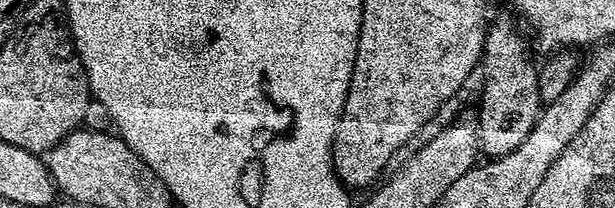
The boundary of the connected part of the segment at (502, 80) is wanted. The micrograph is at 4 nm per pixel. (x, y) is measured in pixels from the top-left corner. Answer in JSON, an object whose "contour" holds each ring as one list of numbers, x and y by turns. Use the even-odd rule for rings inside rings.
{"contour":[[500,17,495,18,494,23,489,24,488,34,486,35,486,39,484,40,484,55,482,58,482,73,484,69,484,98,480,101,480,117,478,116,478,136,480,139,480,147,483,153,483,156,488,159,495,159,498,157,505,157,506,155,510,155,517,149,518,147,522,147,522,143,528,136,532,134,532,128,536,125,536,120,540,118,542,112,542,102,539,97,539,72,537,62,532,62,532,57,528,54,528,41,523,37,522,34,516,30,516,25,511,21,508,17]]}

